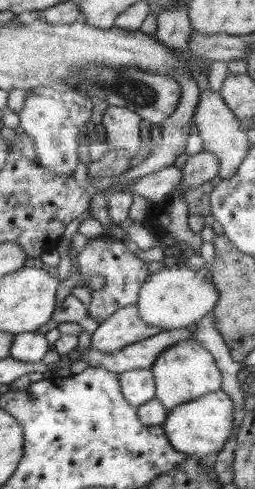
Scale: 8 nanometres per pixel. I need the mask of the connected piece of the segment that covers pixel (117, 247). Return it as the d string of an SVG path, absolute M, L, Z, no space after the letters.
M90 239L84 249L77 255L80 275L85 279L82 287L88 287L89 277L96 276L104 280L102 289L91 289L92 301L90 303L89 316L100 323L107 320L115 311L126 305L136 303L142 284L150 277L147 263L130 252L127 244L119 240L98 241Z

